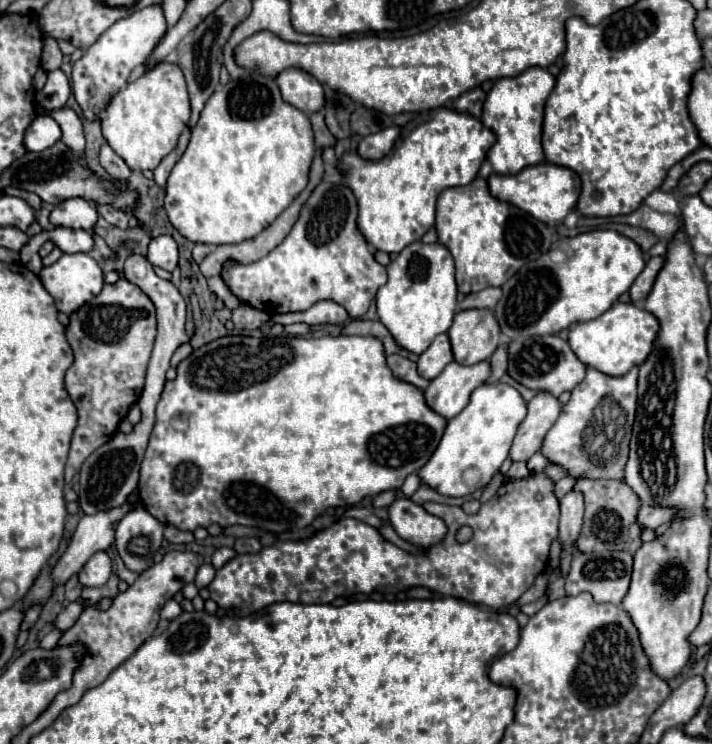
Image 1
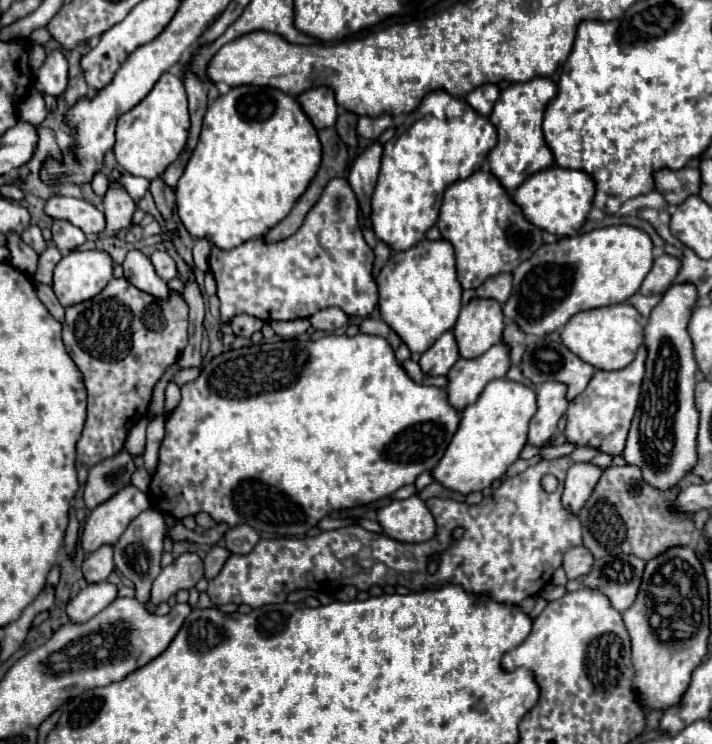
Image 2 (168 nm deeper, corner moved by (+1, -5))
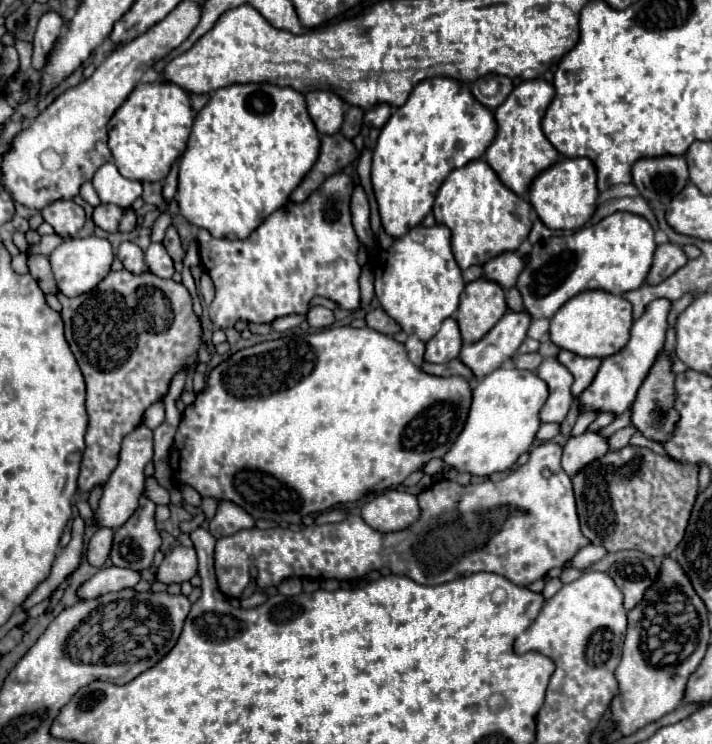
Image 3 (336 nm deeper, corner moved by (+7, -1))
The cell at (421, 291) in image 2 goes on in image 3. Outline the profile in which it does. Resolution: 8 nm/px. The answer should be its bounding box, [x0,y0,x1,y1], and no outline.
[376,225,464,341]

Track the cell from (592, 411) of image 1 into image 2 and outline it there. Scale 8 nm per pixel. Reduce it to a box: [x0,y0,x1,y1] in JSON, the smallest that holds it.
[564,347,646,457]

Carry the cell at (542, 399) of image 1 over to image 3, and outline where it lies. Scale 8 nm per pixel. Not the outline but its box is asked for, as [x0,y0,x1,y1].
[538,359,574,423]

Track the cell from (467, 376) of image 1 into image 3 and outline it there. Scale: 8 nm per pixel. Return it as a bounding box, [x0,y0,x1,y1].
[462,309,530,379]

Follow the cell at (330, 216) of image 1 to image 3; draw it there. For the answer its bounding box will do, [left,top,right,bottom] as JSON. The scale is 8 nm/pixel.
[198,173,360,329]

